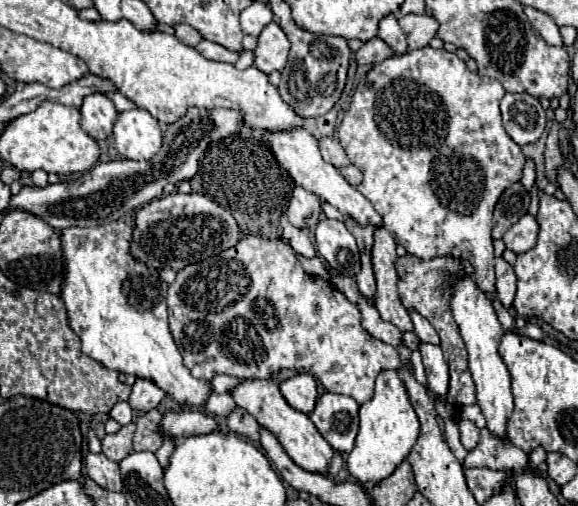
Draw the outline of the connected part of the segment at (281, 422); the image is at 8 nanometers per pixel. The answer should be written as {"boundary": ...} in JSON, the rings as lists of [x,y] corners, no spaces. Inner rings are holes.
{"boundary":[[[262,379],[262,381],[246,381],[242,385],[238,385],[232,391],[232,397],[236,401],[236,405],[242,405],[242,409],[246,409],[248,413],[252,413],[256,417],[256,421],[270,429],[278,441],[282,443],[284,451],[288,453],[288,457],[302,467],[304,471],[312,471],[312,473],[322,473],[328,475],[328,467],[334,455],[334,449],[330,449],[330,445],[326,443],[326,439],[318,433],[318,429],[314,429],[314,423],[310,421],[308,415],[292,409],[286,399],[282,397],[278,385],[270,379]]]}

